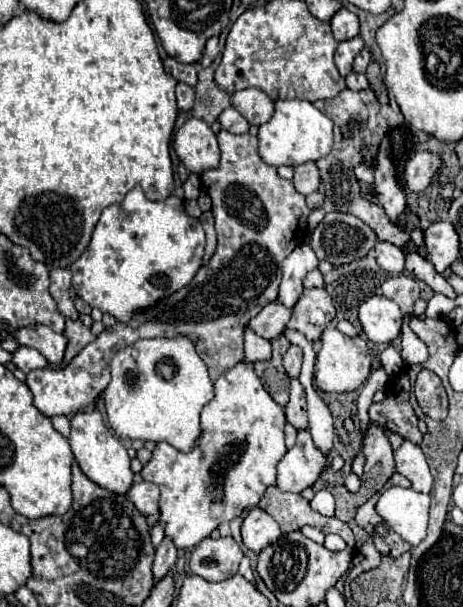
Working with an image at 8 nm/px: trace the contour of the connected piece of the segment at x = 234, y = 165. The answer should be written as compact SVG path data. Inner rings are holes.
M221 128L221 132L217 134L217 142L221 148L221 164L215 170L205 170L201 174L203 188L207 190L207 194L213 200L211 212L215 216L217 252L213 254L209 264L197 272L197 276L193 278L193 282L187 288L167 296L165 300L157 302L155 306L151 306L145 312L135 312L129 324L117 322L113 328L105 328L97 336L97 340L87 344L73 358L73 362L69 366L65 366L63 370L53 370L53 368L31 370L27 374L25 384L29 386L29 390L33 394L33 406L47 418L57 416L57 414L71 416L71 414L83 410L87 404L95 402L99 398L99 394L109 384L111 356L117 354L119 350L125 350L127 346L131 346L133 342L137 342L141 338L157 338L157 336L191 338L197 354L201 356L201 360L205 362L205 366L209 370L211 380L217 380L225 370L229 370L231 366L235 366L237 362L243 360L243 330L245 330L247 322L253 316L257 316L259 310L263 310L263 306L277 300L277 290L279 290L279 282L281 282L281 260L285 260L301 244L303 236L307 234L307 216L311 210L305 204L305 196L295 190L293 182L279 178L277 168L269 166L261 160L259 152L257 152L257 136L253 136L253 134L235 136Z

